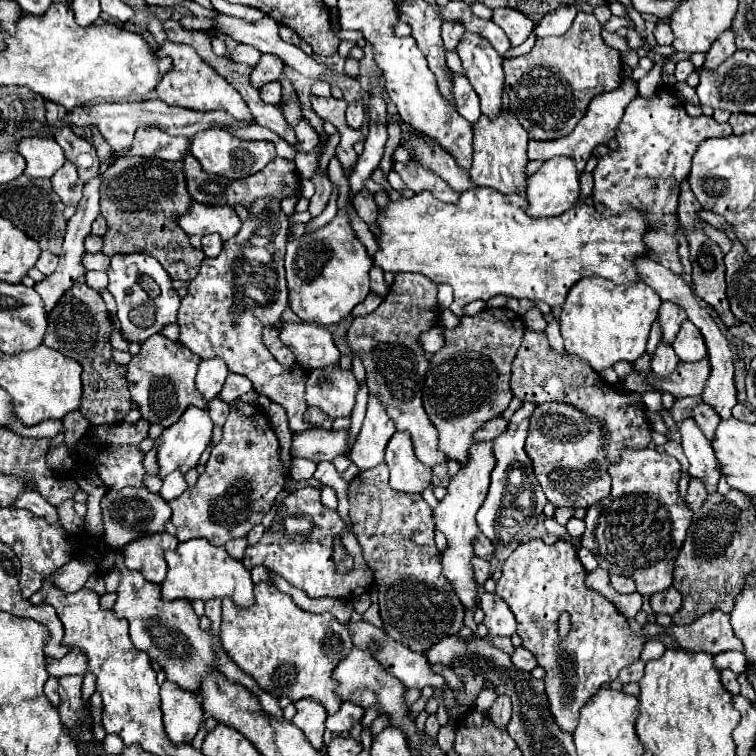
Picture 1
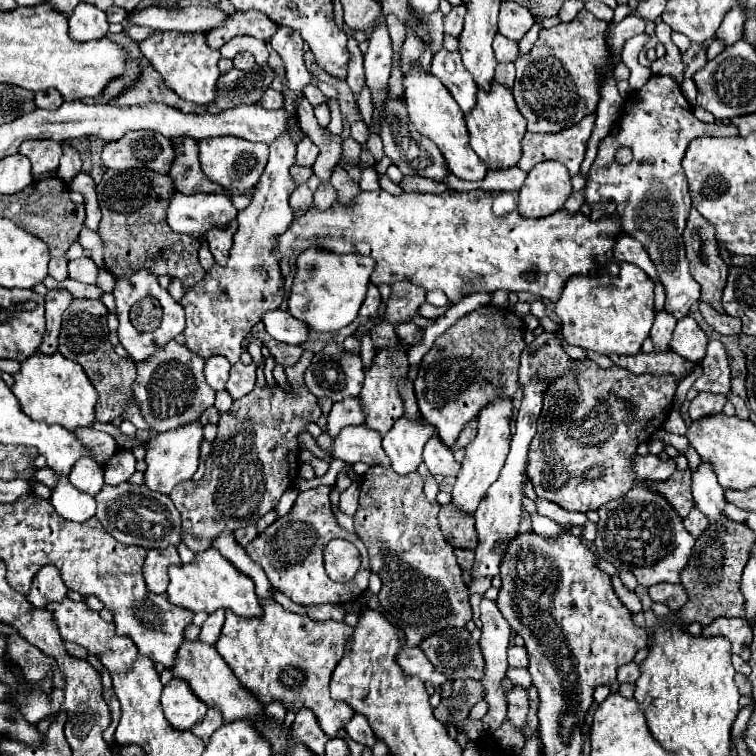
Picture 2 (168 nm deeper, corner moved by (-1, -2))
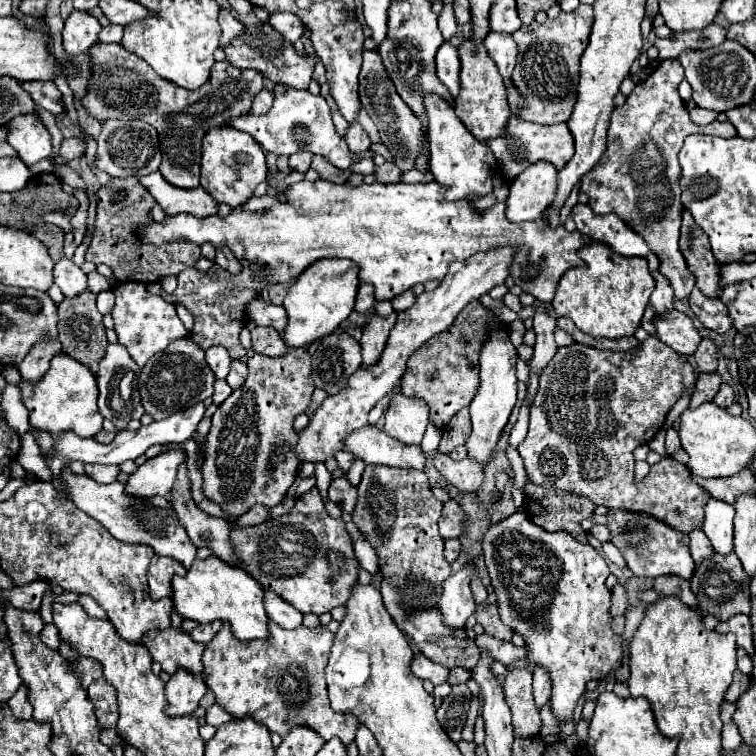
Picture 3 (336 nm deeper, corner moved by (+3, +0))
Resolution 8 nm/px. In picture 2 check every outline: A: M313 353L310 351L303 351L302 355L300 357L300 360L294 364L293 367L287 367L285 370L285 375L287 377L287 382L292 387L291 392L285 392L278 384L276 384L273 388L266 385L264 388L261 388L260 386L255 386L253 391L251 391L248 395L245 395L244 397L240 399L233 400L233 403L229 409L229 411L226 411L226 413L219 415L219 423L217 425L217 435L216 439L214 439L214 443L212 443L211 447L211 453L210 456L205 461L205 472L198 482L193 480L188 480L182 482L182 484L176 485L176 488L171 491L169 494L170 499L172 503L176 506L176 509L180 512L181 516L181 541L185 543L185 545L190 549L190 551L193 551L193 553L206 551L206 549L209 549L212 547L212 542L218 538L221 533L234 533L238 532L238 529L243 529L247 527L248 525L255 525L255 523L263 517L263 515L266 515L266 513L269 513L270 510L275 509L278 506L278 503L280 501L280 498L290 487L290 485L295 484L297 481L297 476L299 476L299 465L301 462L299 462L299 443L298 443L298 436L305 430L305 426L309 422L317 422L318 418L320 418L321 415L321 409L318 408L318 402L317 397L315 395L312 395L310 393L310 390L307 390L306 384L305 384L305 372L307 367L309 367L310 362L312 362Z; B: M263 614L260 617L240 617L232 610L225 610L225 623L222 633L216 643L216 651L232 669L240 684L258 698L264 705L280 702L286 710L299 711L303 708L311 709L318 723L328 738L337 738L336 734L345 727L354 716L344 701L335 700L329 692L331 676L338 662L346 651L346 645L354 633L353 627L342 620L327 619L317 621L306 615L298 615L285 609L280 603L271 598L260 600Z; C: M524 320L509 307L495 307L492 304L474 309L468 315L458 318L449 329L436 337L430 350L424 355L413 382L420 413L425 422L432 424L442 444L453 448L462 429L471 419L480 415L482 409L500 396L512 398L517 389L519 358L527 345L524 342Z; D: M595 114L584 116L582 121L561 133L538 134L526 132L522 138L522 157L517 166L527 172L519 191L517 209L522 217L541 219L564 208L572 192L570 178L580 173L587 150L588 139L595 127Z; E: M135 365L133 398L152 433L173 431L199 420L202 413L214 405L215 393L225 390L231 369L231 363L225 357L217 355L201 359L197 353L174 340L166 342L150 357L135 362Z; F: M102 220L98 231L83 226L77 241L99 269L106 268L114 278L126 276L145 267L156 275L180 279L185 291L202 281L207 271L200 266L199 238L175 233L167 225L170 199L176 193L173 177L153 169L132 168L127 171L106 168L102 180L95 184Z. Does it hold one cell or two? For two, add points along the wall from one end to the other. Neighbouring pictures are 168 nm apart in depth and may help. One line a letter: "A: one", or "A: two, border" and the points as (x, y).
A: one
B: one
C: one
D: two, border (527, 172), (541, 160), (552, 159), (559, 161), (571, 175)
E: two, border (205, 360), (202, 369), (204, 380), (216, 391)
F: two, border (97, 231), (103, 245), (102, 264), (104, 267)

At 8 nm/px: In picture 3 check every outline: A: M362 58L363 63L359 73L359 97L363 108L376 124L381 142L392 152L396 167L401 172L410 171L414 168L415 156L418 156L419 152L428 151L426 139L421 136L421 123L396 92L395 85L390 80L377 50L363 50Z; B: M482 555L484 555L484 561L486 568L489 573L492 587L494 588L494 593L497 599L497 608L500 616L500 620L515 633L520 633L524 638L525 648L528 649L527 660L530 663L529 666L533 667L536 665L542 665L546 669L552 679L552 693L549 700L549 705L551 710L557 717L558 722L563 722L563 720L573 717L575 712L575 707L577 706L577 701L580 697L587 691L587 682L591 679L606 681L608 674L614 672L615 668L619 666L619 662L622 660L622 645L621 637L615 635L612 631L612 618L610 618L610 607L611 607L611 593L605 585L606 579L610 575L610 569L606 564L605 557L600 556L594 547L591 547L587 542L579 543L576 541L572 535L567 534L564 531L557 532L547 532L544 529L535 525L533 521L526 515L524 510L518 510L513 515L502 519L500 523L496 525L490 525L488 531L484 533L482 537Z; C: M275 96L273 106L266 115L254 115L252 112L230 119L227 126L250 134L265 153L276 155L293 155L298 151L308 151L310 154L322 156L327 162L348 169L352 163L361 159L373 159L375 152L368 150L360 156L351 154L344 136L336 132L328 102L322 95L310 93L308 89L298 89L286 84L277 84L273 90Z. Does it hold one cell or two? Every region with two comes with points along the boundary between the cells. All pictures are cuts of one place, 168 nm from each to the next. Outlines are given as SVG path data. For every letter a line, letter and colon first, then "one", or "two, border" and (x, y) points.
A: one
B: one
C: one

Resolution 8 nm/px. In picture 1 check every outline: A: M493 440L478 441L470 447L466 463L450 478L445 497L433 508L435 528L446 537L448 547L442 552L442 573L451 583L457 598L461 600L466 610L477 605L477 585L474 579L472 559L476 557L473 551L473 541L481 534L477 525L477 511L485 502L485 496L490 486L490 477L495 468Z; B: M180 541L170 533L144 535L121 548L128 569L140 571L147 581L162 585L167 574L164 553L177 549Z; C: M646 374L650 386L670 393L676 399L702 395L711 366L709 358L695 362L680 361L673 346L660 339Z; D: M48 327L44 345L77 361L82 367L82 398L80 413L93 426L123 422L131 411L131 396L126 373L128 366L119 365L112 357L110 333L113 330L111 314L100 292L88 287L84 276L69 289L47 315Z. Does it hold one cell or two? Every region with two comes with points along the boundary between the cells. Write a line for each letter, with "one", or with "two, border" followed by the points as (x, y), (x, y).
A: one
B: one
C: two, border (679, 360), (675, 369), (666, 377), (660, 377), (650, 370)
D: one

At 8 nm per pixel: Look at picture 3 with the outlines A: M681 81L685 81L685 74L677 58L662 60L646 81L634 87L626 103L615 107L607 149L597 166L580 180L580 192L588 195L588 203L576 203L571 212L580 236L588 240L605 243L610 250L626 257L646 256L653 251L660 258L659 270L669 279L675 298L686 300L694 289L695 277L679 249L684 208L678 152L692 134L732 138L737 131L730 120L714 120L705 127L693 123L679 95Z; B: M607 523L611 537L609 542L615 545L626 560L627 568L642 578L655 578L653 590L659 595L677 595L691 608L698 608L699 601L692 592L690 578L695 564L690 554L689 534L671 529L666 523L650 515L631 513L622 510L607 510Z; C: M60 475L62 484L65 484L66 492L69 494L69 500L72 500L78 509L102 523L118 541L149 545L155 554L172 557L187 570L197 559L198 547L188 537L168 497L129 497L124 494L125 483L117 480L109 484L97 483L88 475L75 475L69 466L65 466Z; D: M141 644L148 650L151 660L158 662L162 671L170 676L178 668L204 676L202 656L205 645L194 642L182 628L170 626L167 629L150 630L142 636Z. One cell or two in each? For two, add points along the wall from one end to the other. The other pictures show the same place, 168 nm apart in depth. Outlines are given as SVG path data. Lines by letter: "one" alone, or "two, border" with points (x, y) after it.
A: two, border (587, 203), (597, 214), (608, 212), (617, 214), (651, 249)
B: two, border (655, 578), (662, 574), (671, 573), (678, 574), (689, 580)
C: one
D: one

